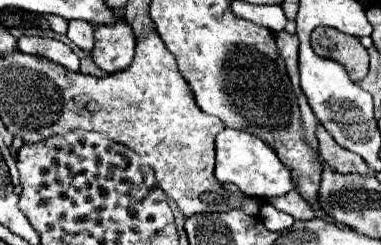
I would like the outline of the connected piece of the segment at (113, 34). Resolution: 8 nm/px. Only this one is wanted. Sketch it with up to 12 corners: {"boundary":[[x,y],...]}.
{"boundary":[[121,21],[95,27],[93,61],[105,73],[125,71],[135,35]]}

